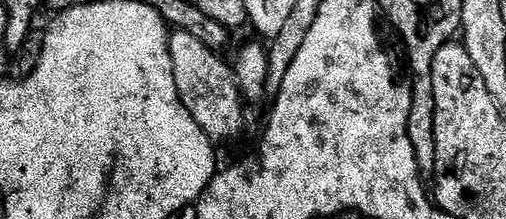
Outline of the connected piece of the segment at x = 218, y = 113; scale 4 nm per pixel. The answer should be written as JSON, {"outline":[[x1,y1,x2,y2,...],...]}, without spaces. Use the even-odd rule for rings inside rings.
{"outline":[[176,30,168,39,172,63,174,64,174,78,178,84,178,92,184,107,194,116,196,123,208,133,208,137,217,143,227,138,236,138,244,130,244,105,246,99,241,91,240,83,231,65,223,62,217,51,211,50,190,36,190,32]]}

